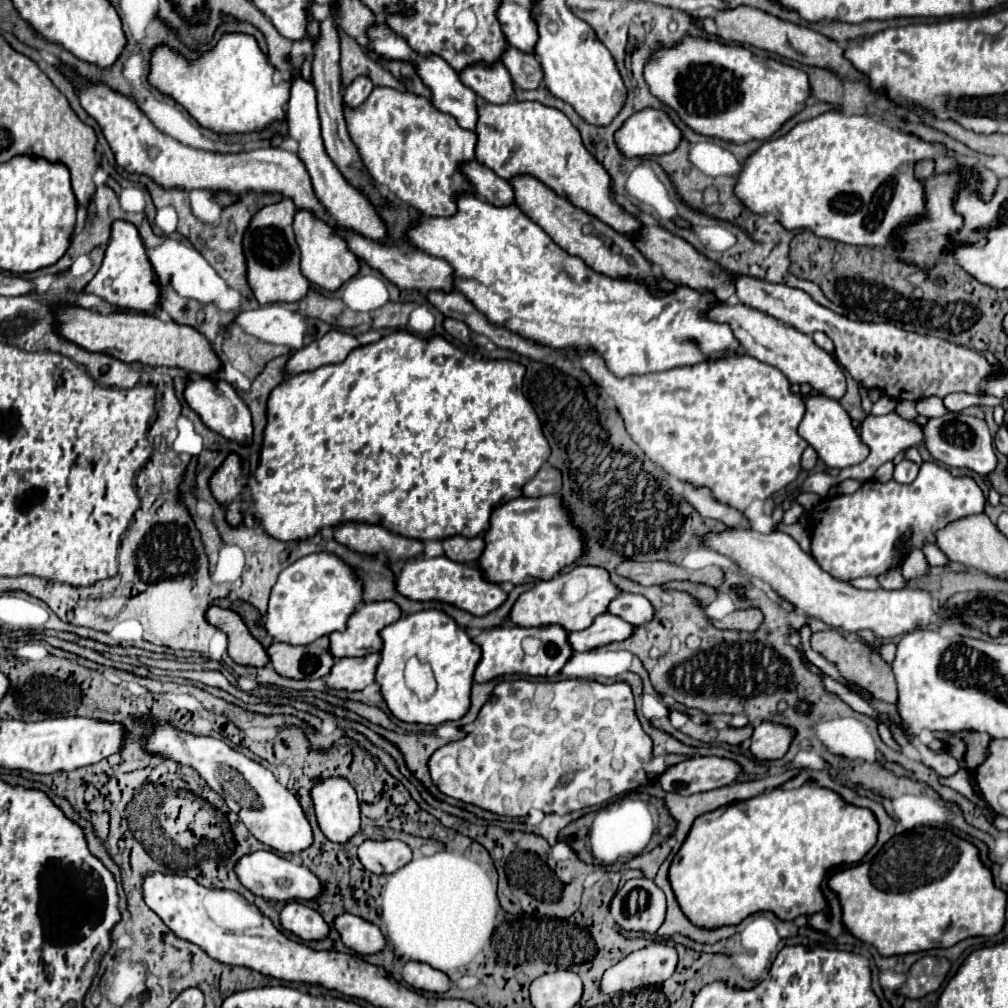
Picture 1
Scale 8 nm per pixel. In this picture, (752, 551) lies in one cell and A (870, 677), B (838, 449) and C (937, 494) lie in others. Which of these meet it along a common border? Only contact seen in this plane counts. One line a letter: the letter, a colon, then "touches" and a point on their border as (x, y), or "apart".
A: touches (839, 629)
B: apart
C: touches (827, 571)

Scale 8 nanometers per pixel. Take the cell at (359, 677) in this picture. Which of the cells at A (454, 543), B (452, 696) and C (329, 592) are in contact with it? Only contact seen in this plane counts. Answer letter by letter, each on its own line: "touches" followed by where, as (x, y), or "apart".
A: apart
B: touches (377, 667)
C: apart

